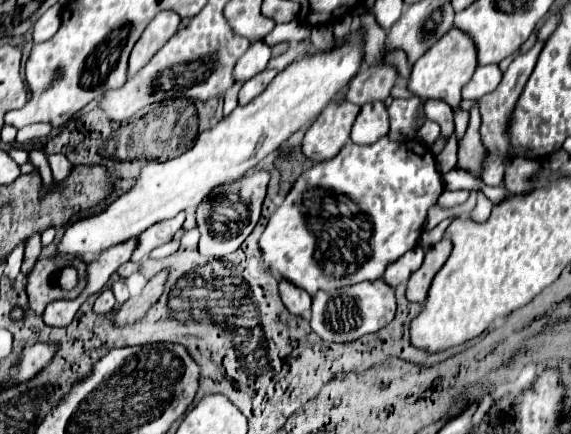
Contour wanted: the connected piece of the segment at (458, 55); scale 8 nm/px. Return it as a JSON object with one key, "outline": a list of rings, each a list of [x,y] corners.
{"outline":[[[451,29],[447,35],[443,35],[415,65],[411,71],[409,79],[409,91],[415,93],[421,100],[441,99],[447,101],[454,111],[454,125],[456,138],[459,140],[463,137],[469,121],[468,111],[458,109],[461,101],[461,89],[463,85],[473,77],[477,69],[477,57],[475,57],[475,43],[467,33],[461,29]]]}

